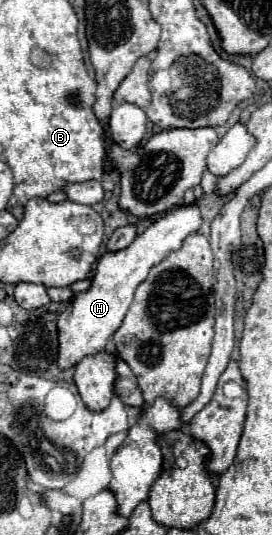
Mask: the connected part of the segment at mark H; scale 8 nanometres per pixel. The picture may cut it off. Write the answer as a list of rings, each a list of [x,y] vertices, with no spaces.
[[[199,205],[191,207],[179,207],[169,213],[165,213],[161,219],[157,219],[153,225],[149,225],[141,235],[135,237],[135,241],[117,253],[105,253],[99,259],[95,277],[91,281],[91,287],[83,293],[77,293],[73,301],[69,303],[68,309],[63,311],[57,320],[58,341],[59,341],[59,367],[67,369],[79,359],[87,355],[95,355],[99,351],[105,351],[109,345],[109,339],[121,325],[137,285],[149,275],[149,269],[163,261],[167,253],[181,247],[183,239],[189,233],[199,231],[203,219]]]

